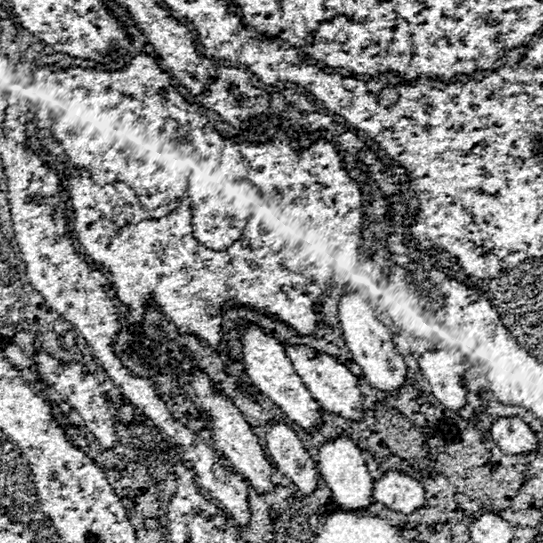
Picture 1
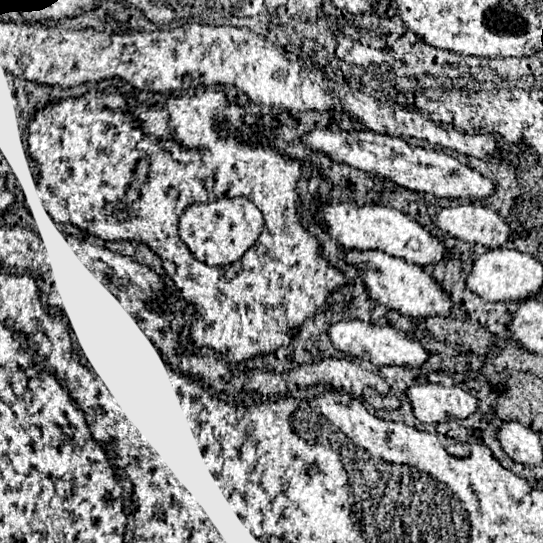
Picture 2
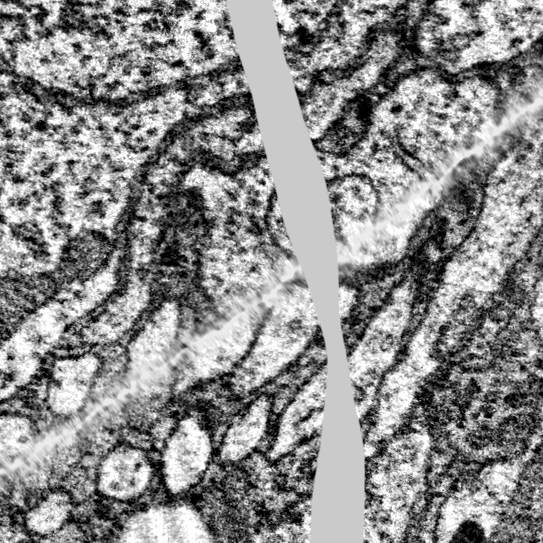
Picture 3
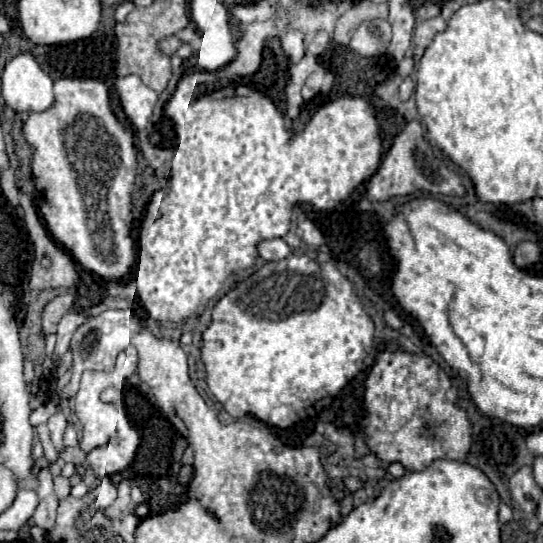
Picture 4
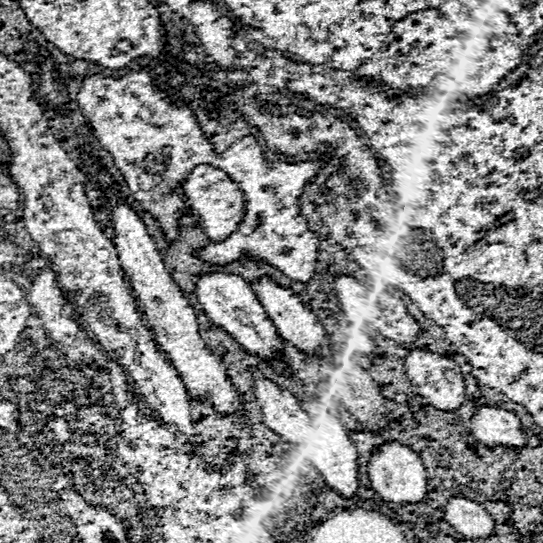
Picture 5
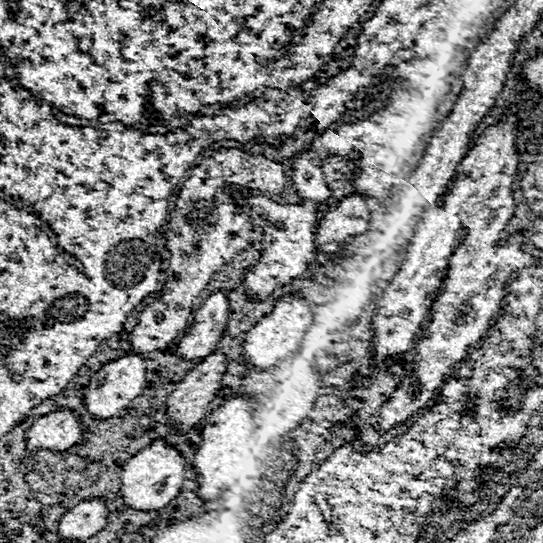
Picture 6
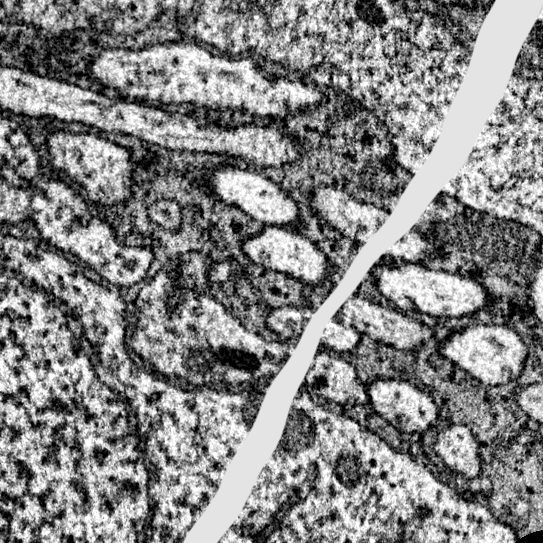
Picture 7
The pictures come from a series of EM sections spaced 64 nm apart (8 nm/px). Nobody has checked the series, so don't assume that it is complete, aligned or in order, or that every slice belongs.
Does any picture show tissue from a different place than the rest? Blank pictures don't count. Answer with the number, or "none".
4

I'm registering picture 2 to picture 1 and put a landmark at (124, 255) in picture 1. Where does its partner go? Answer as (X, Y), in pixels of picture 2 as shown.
(247, 127)

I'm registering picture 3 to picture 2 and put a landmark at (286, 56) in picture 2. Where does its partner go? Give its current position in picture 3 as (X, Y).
(482, 314)

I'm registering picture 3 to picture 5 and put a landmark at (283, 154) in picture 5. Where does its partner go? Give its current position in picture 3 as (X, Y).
(238, 171)

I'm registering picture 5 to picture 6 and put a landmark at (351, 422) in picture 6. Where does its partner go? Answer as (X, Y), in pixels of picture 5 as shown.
(213, 413)

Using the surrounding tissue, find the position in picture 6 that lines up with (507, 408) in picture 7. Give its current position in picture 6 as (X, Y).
(95, 477)

